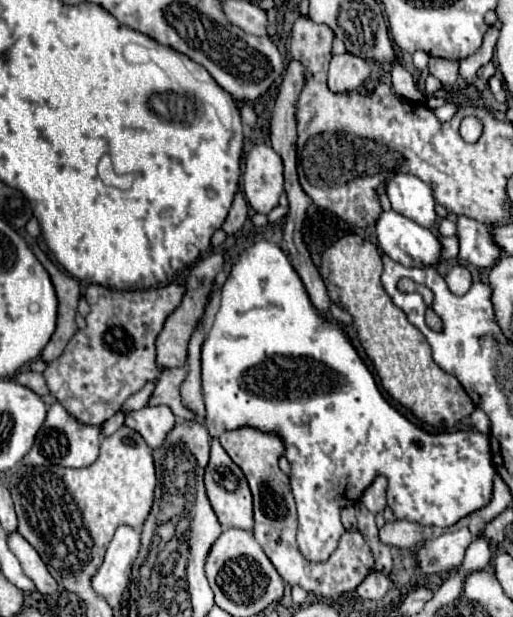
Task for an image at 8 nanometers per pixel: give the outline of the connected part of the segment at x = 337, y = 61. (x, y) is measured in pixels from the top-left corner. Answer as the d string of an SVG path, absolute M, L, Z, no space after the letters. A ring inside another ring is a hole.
M350 52L332 56L328 86L332 92L350 92L358 88L372 74L372 68L374 64L370 60L354 56Z

